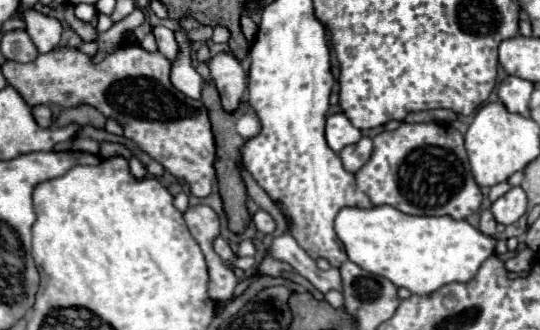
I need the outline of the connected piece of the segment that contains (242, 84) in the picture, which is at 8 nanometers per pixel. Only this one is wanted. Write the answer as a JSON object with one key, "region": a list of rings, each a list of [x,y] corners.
{"region":[[[218,52],[210,58],[210,74],[222,96],[224,110],[236,110],[246,88],[246,74],[242,64],[232,54]]]}

